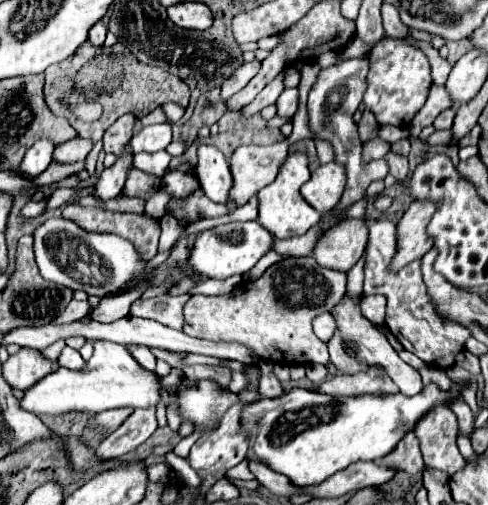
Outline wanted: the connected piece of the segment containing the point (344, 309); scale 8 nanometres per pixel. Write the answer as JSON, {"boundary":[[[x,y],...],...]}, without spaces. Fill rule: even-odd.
{"boundary":[[[346,295],[342,299],[342,305],[338,305],[338,309],[332,309],[330,313],[336,317],[336,323],[338,323],[336,333],[328,341],[330,361],[332,361],[332,367],[336,373],[358,373],[358,371],[366,369],[368,365],[376,363],[376,365],[382,365],[390,373],[390,377],[398,385],[400,393],[414,395],[414,393],[422,391],[420,373],[414,367],[410,367],[408,363],[404,363],[400,359],[400,355],[392,349],[388,339],[380,331],[376,331],[368,319],[364,319],[364,315],[360,313],[360,307],[358,307],[358,299],[350,299]]]}

